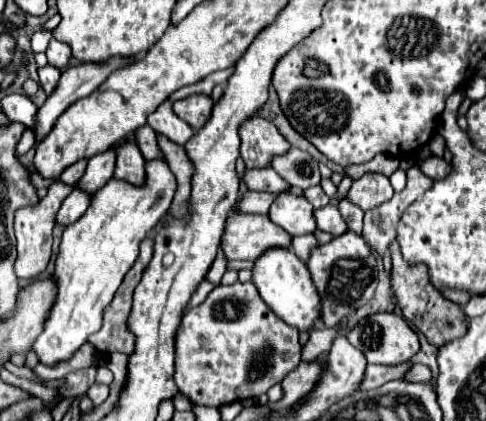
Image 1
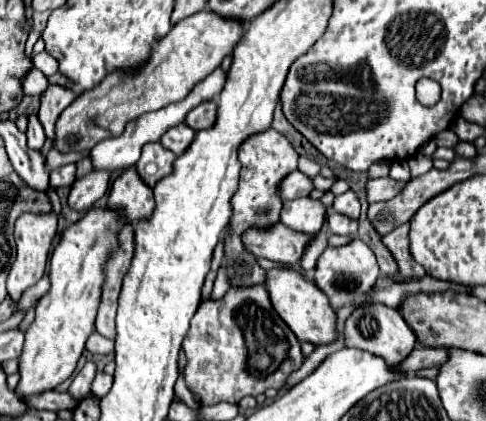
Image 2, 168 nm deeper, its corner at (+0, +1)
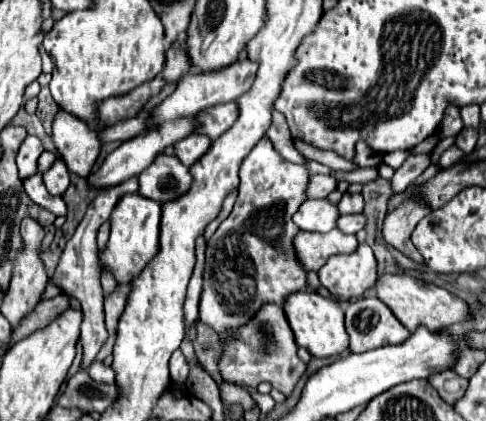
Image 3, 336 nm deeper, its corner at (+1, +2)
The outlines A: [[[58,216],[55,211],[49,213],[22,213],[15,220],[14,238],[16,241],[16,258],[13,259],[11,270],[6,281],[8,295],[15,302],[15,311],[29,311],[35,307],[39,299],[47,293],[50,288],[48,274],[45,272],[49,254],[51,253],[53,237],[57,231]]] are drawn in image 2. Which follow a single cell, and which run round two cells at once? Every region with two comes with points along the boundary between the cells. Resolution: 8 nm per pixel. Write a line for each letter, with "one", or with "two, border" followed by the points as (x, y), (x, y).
A: two, border (46, 274), (28, 287), (15, 303)

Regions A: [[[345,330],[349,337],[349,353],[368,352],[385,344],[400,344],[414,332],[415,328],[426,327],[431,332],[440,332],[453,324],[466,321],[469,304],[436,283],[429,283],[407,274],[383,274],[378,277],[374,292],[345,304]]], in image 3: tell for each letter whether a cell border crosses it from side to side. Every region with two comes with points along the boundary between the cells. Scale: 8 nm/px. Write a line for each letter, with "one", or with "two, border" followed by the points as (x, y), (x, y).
A: two, border (374, 292), (393, 315), (411, 332)

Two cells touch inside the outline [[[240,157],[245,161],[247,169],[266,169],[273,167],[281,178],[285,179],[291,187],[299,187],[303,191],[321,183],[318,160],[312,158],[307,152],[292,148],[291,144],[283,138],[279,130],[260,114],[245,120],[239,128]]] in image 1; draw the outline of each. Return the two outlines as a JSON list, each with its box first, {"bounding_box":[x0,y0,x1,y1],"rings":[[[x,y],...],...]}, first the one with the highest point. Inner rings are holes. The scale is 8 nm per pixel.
[{"bounding_box":[239,114,291,169],"rings":[[[260,114],[245,120],[239,134],[240,157],[247,169],[266,169],[275,157],[282,157],[291,149],[273,123]]]},{"bounding_box":[270,147,322,191],"rings":[[[291,147],[287,154],[275,157],[270,167],[273,167],[291,187],[299,187],[303,191],[320,185],[322,180],[318,160],[298,148]]]}]

